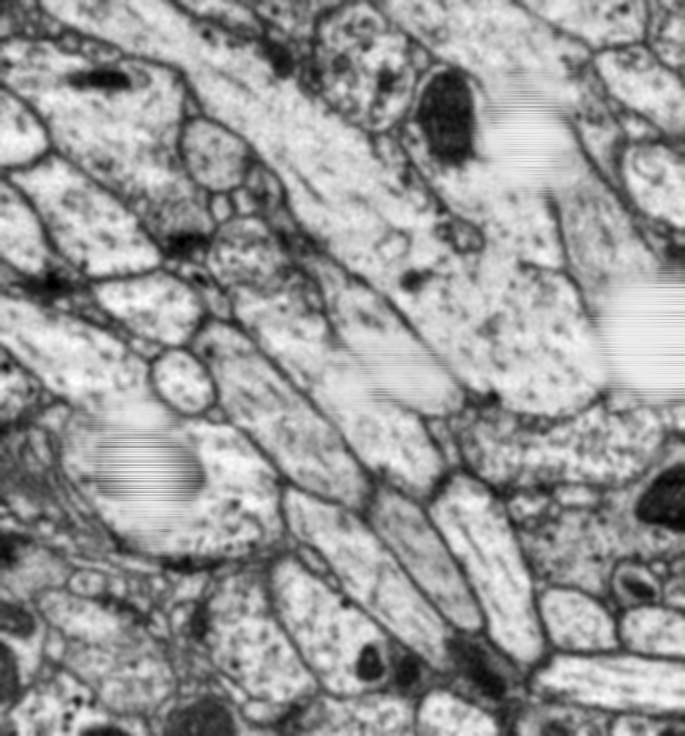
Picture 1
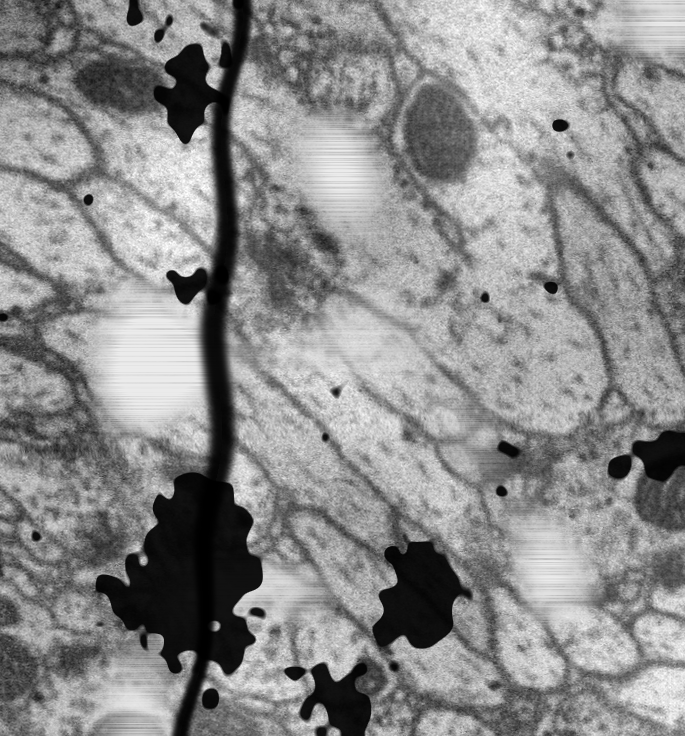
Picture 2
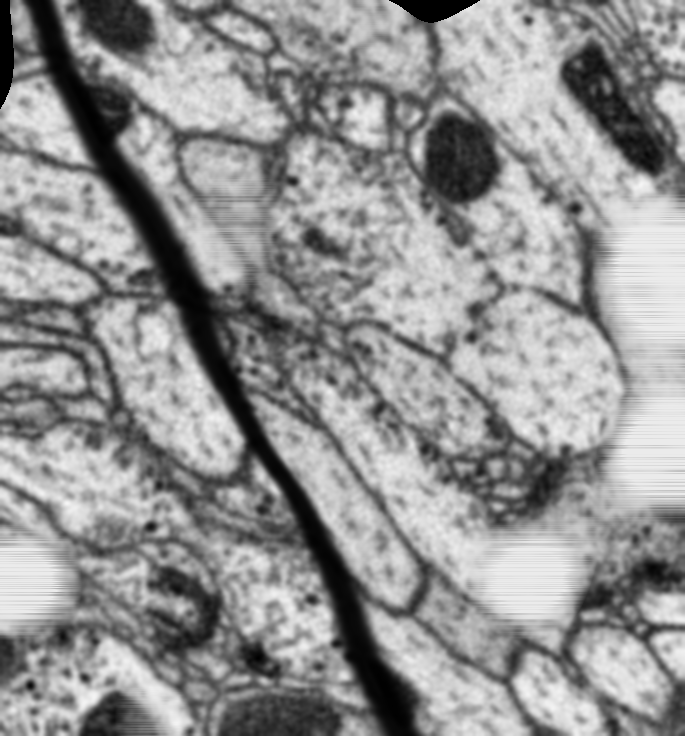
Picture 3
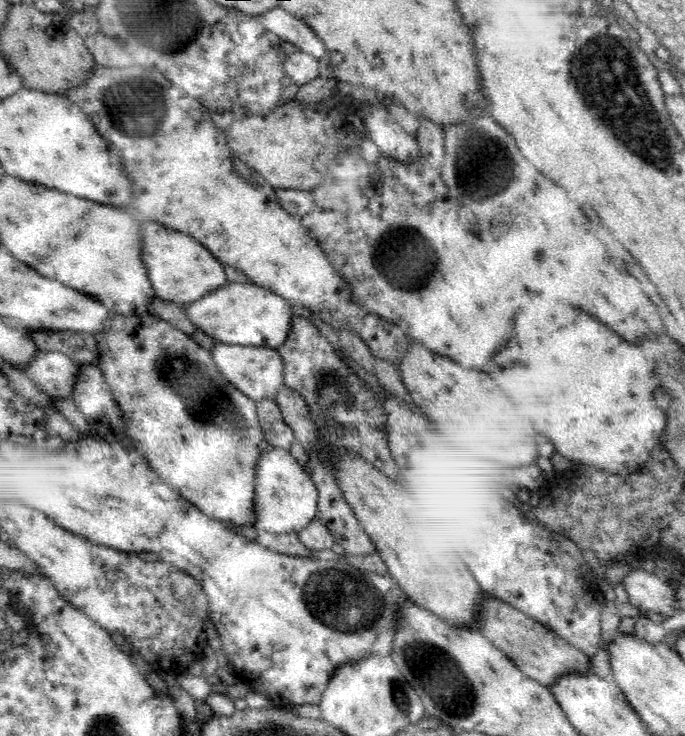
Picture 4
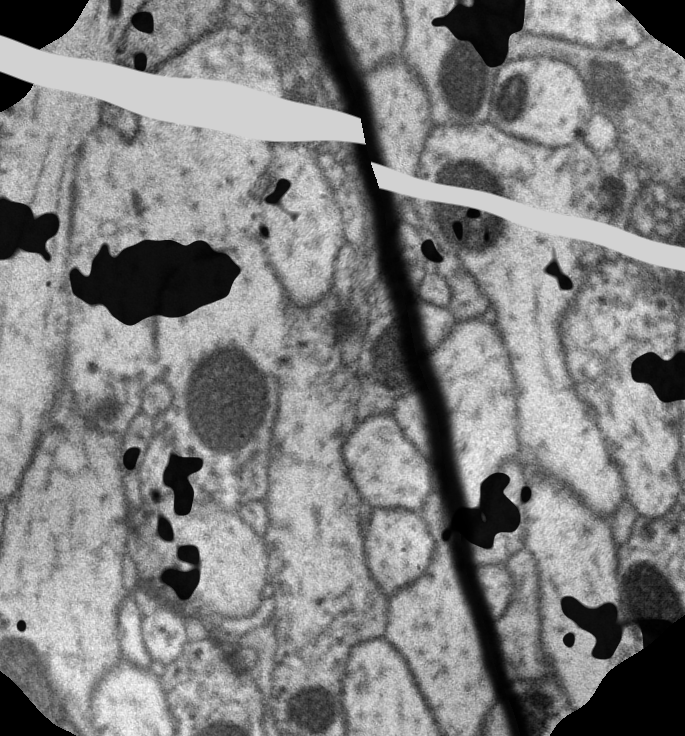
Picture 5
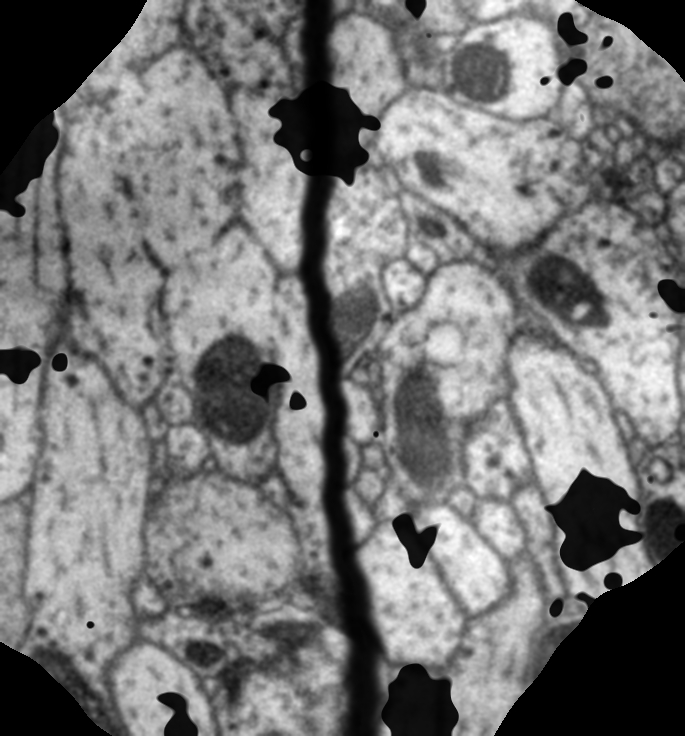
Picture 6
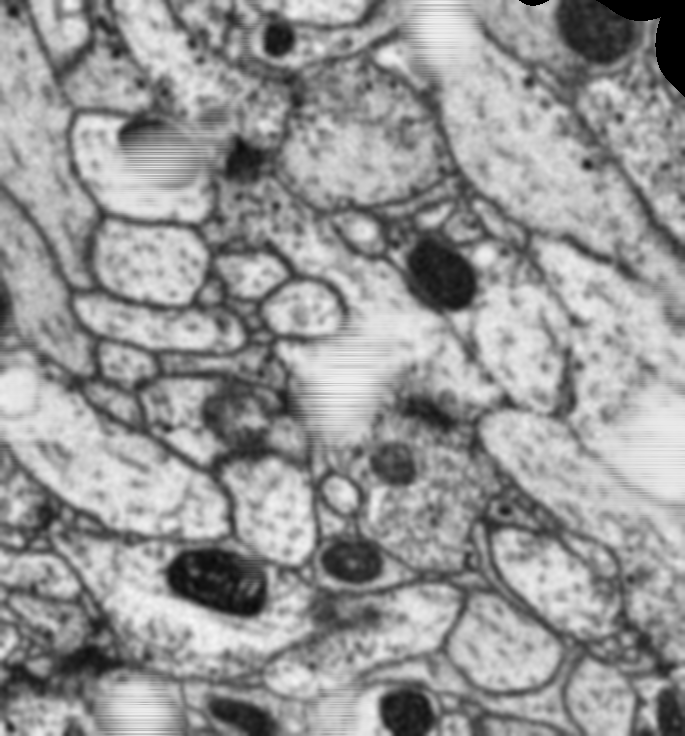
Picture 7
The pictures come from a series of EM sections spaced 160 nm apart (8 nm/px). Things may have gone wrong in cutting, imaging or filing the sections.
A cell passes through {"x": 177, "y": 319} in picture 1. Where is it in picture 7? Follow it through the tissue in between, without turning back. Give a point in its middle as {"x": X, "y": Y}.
{"x": 302, "y": 308}

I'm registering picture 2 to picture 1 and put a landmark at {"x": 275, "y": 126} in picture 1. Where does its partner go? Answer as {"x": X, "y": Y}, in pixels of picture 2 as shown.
{"x": 253, "y": 124}

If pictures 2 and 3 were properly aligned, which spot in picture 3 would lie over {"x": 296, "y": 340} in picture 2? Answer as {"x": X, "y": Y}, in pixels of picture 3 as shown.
{"x": 297, "y": 354}

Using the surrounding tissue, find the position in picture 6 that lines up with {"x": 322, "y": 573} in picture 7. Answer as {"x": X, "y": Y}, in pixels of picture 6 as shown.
{"x": 458, "y": 223}

